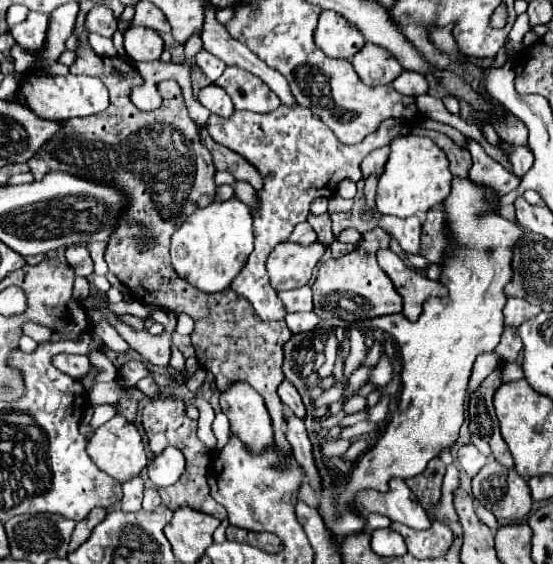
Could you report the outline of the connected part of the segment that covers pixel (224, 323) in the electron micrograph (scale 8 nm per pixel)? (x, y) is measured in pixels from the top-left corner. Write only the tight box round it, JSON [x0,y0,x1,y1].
[29,34,293,458]

